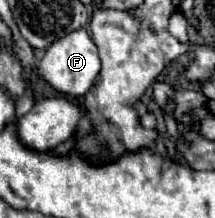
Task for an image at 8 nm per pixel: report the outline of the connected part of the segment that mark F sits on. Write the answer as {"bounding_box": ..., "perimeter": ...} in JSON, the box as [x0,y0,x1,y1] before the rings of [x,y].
{"bounding_box":[37,29,101,95],"perimeter":[[[77,29],[61,39],[57,39],[45,53],[45,57],[41,59],[37,73],[59,93],[65,95],[85,95],[89,91],[89,87],[93,85],[95,77],[99,75],[101,69],[101,59],[99,59],[99,51],[97,45],[93,43],[91,35],[85,29]]]}

